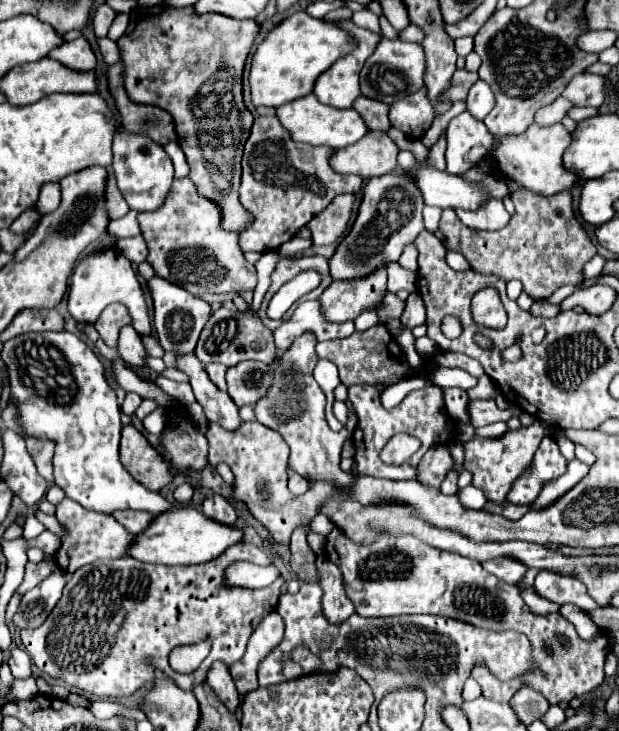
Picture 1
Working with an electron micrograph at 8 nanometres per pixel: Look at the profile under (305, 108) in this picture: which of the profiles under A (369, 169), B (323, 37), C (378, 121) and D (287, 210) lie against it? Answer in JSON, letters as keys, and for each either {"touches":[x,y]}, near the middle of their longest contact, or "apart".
{"A":{"touches":[352,144]},"B":{"touches":[293,99]},"C":{"touches":[361,117]},"D":{"touches":[299,141]}}

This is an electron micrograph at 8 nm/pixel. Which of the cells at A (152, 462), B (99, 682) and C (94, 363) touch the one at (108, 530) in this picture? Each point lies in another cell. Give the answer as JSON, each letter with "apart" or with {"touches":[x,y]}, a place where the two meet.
{"A":"apart","B":{"touches":[98,560]},"C":{"touches":[86,508]}}

